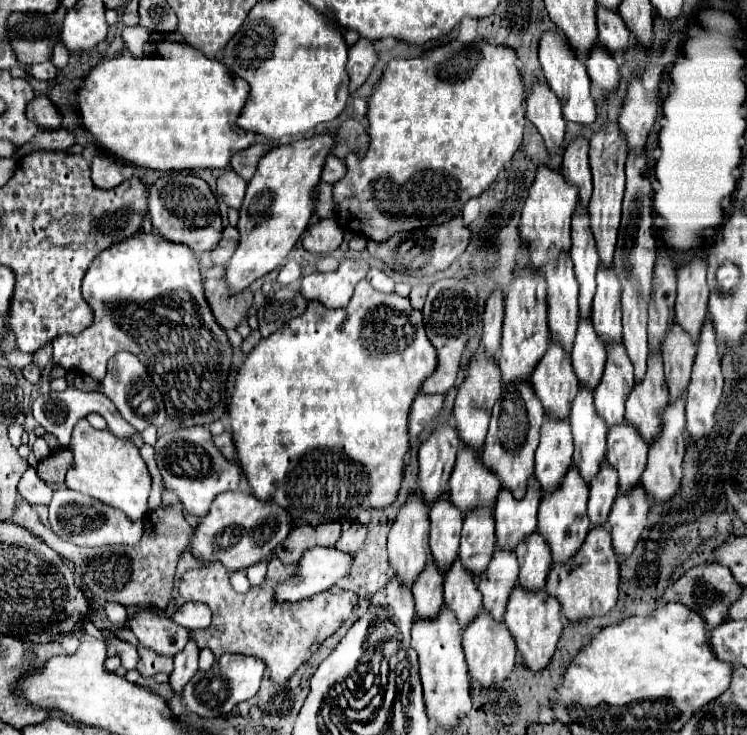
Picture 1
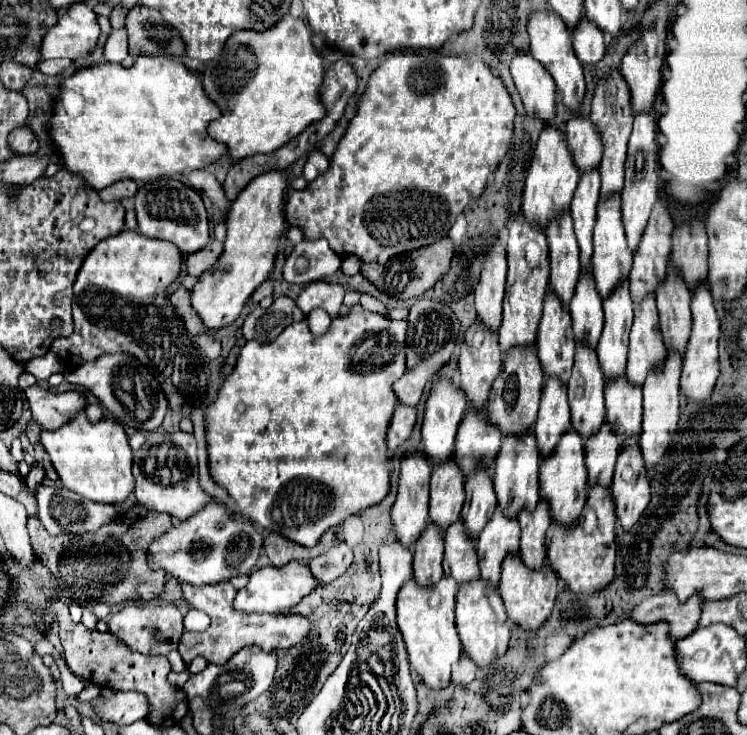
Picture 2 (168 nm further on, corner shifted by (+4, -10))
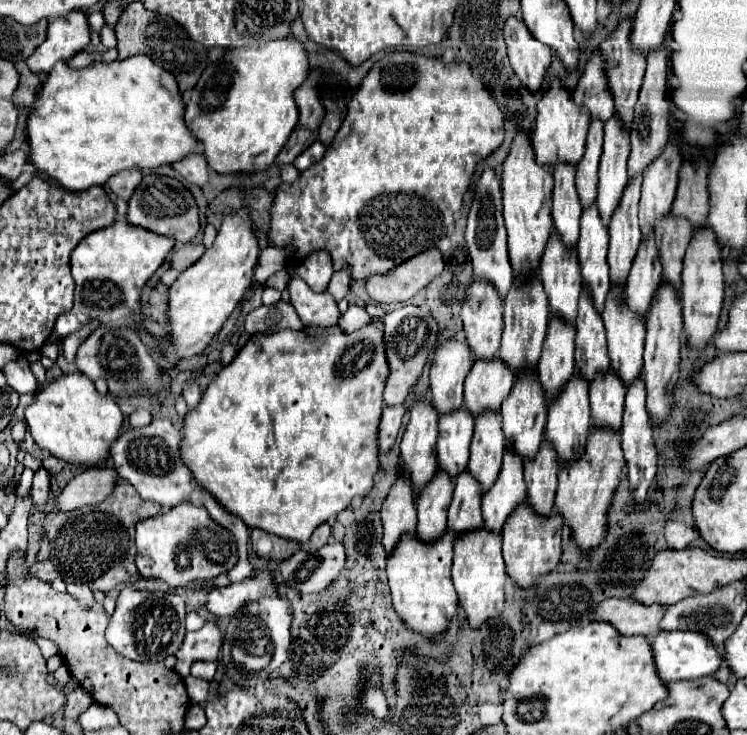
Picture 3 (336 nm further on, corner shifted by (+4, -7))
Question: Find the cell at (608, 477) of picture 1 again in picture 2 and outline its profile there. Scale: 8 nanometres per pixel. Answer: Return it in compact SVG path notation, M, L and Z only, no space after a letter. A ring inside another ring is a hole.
M603 423L601 431L585 443L585 465L589 471L589 487L593 487L593 483L601 483L601 487L611 487L617 455L619 441L611 433L609 425Z

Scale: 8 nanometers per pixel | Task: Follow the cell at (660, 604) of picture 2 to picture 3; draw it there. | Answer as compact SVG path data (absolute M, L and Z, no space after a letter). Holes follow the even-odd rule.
M609 598L597 604L593 620L609 622L617 632L623 636L657 636L657 624L663 618L665 608L663 606L643 606L633 600L621 600L621 598Z

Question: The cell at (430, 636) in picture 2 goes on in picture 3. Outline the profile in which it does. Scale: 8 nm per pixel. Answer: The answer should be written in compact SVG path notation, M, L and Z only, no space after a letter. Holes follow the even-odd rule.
M447 528L447 532L443 532L433 542L423 542L417 536L417 532L415 534L405 532L405 536L401 536L397 548L387 558L387 576L389 576L389 588L391 588L391 596L393 596L393 606L395 606L397 614L415 632L419 632L419 634L423 634L427 638L441 636L447 630L447 624L451 622L451 618L457 612L457 592L453 588L453 582L451 582L451 564L453 564L453 536L449 536L449 528Z

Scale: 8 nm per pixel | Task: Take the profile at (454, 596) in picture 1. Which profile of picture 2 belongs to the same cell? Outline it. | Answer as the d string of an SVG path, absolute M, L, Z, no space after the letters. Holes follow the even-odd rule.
M461 519L449 527L445 533L445 559L443 559L445 575L453 577L457 585L469 583L479 577L477 571L477 551L473 541L467 537Z

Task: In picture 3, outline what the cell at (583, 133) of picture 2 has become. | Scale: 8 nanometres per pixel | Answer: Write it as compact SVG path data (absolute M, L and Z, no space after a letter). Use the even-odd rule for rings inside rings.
M601 48L591 52L591 58L573 90L573 100L577 104L585 104L591 110L591 116L599 116L603 122L613 116L615 104L605 76L605 60L601 60Z

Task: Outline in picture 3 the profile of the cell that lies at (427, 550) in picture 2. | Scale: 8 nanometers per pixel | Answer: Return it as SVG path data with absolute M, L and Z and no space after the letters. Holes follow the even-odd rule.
M439 468L433 480L425 484L425 488L419 492L417 496L417 514L419 514L417 534L423 540L431 542L437 536L441 536L441 532L445 532L447 508L451 504L453 488L455 484L449 478L449 474Z

